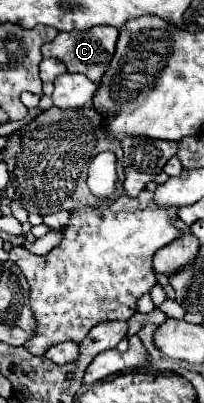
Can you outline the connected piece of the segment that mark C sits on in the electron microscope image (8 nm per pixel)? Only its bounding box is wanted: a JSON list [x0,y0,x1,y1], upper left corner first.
[41,27,119,83]

